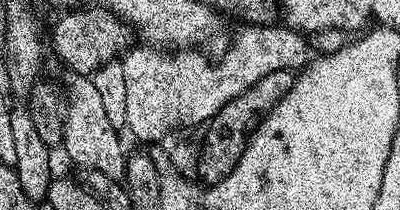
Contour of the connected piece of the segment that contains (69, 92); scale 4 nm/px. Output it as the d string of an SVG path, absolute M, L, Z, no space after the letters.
M65 73L62 81L64 96L64 140L62 150L68 153L68 158L76 166L81 166L81 171L102 172L102 176L120 180L124 176L124 163L126 149L120 143L121 131L111 126L109 117L106 116L101 94L98 93L91 77L86 74Z

